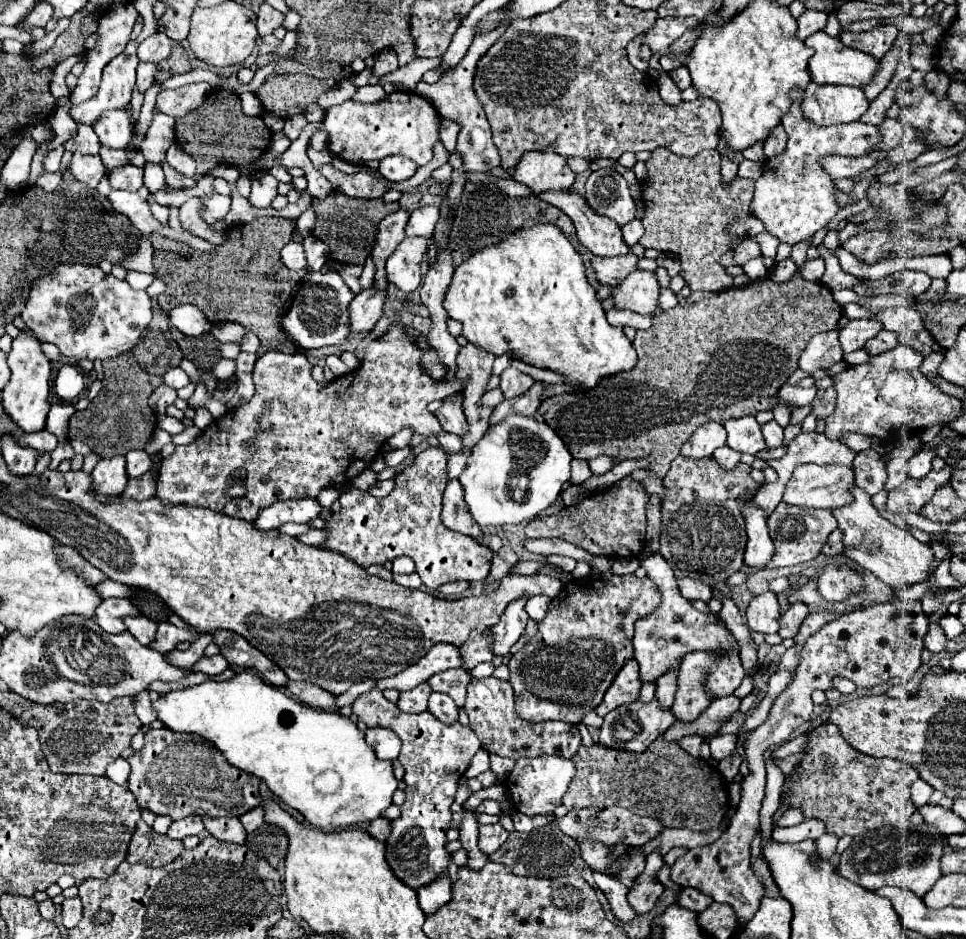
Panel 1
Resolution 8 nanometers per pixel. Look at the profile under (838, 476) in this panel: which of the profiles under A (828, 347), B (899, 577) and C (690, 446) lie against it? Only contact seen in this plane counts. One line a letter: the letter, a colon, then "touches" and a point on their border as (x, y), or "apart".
A: apart
B: touches (846, 503)
C: apart

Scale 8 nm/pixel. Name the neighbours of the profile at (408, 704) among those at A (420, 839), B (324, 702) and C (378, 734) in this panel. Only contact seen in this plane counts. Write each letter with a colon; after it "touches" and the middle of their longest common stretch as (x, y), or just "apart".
A: touches (407, 712)
B: apart
C: apart

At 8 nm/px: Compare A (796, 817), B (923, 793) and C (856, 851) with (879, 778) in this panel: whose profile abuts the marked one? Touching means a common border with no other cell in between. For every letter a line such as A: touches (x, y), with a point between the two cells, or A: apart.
A: touches (800, 808)
B: touches (909, 794)
C: touches (877, 828)

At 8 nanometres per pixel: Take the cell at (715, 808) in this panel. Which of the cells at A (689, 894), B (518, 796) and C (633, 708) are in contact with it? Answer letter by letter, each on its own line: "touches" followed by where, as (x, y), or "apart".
A: apart
B: touches (571, 780)
C: touches (630, 750)

